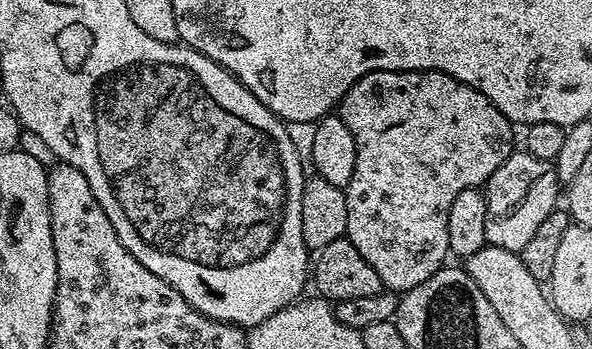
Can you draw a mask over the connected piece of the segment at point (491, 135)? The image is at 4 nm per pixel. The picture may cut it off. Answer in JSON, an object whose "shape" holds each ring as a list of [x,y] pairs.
{"shape":[[[372,71],[367,73],[359,77],[359,81],[351,85],[351,89],[347,89],[347,93],[341,98],[339,104],[339,114],[343,125],[351,129],[351,137],[355,137],[355,153],[357,154],[355,173],[351,173],[351,181],[348,187],[344,188],[347,203],[345,235],[351,241],[351,245],[355,245],[359,253],[363,253],[363,261],[367,261],[367,265],[371,265],[371,269],[379,273],[382,288],[394,293],[404,293],[415,289],[415,285],[423,285],[423,281],[427,281],[436,271],[446,266],[448,259],[445,258],[450,258],[451,255],[447,239],[447,219],[451,213],[451,205],[455,205],[455,197],[459,197],[463,189],[484,188],[495,173],[495,169],[499,169],[499,165],[503,165],[503,161],[507,161],[507,157],[513,154],[515,150],[514,124],[510,123],[509,118],[490,99],[483,97],[479,89],[471,89],[471,85],[460,83],[458,79],[444,75],[441,71]]]}

